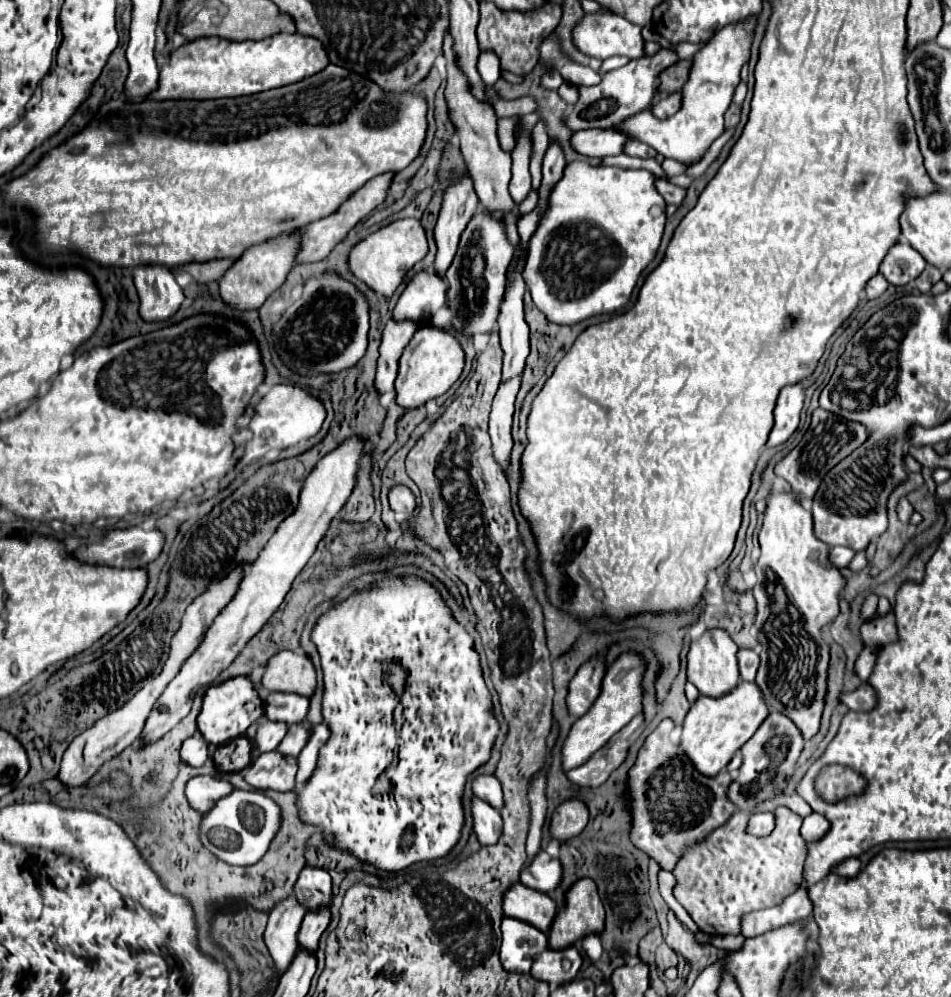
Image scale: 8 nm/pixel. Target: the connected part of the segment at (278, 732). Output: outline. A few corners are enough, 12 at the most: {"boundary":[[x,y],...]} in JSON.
{"boundary":[[264,722],[254,738],[260,752],[276,750],[288,724]]}

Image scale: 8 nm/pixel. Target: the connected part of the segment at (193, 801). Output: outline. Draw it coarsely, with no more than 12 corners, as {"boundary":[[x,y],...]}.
{"boundary":[[194,776],[186,784],[192,808],[206,814],[234,786],[224,778]]}

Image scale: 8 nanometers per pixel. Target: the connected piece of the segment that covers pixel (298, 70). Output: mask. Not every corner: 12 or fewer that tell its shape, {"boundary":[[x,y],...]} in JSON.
{"boundary":[[198,38],[160,68],[154,100],[250,96],[314,76],[322,42]]}

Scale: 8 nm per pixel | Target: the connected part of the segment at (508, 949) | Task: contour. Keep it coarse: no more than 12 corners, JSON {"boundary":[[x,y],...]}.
{"boundary":[[502,918],[500,960],[526,974],[548,948],[548,936],[516,918]]}

